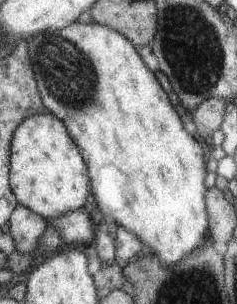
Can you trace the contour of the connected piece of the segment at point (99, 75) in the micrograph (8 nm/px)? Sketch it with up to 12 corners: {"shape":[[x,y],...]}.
{"shape":[[95,21],[25,41],[102,214],[165,266],[209,241],[203,146]]}

